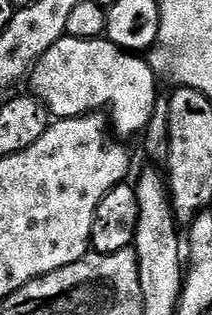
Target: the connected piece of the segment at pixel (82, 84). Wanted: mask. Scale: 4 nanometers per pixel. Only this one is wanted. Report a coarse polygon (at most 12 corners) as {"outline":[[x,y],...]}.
{"outline":[[65,36],[30,82],[57,119],[112,105],[139,135],[158,97],[144,60],[104,38]]}

